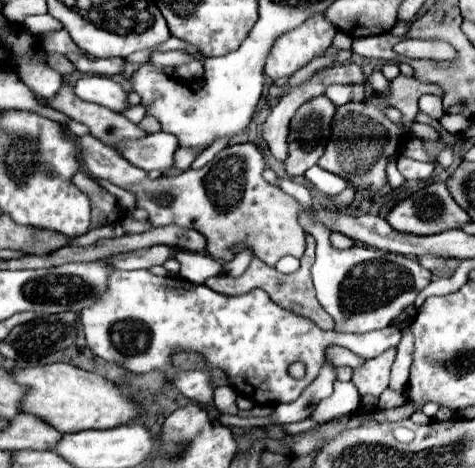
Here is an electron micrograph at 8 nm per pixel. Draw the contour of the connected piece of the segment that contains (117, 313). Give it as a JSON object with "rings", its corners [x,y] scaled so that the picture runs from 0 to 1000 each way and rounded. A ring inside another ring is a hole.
{"rings":[[[240,577],[236,590],[227,594],[227,624],[219,624],[219,632],[211,632],[211,641],[202,650],[194,650],[194,658],[177,658],[177,667],[168,667],[168,688],[177,701],[177,718],[181,718],[181,735],[185,744],[227,769],[240,774],[274,795],[286,799],[303,799],[316,795],[324,786],[345,791],[354,799],[354,808],[362,812],[362,821],[400,855],[408,859],[425,859],[425,863],[446,863],[446,821],[442,821],[442,803],[438,795],[413,791],[413,795],[371,795],[358,778],[358,752],[362,748],[413,748],[421,756],[429,756],[434,778],[446,786],[472,786],[488,812],[488,825],[501,842],[535,855],[539,863],[585,863],[585,859],[615,859],[632,846],[632,838],[669,803],[678,778],[682,778],[682,744],[695,735],[716,735],[733,748],[741,748],[745,756],[754,756],[758,765],[775,769],[775,765],[792,765],[796,756],[813,752],[817,744],[834,744],[834,735],[842,731],[842,705],[829,697],[817,697],[808,705],[792,705],[779,714],[724,714],[724,709],[682,709],[674,705],[661,688],[644,684],[640,675],[627,675],[611,662],[589,658],[585,650],[577,650],[568,641],[568,632],[556,620],[526,620],[509,632],[472,632],[459,628],[451,620],[442,620],[438,611],[425,607],[404,607],[387,594],[337,594],[316,585],[312,577]],[[615,774],[640,774],[644,778],[644,803],[636,812],[611,808],[611,799],[602,795],[606,782]]]}

